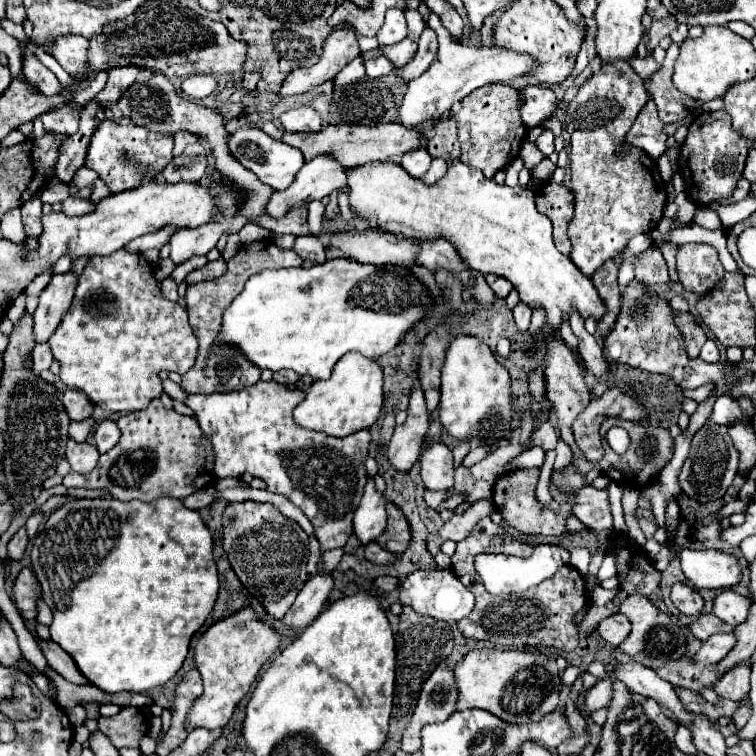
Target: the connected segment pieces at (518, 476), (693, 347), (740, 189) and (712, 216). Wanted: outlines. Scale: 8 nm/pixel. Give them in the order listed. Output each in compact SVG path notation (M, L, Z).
M532 467L532 469L516 469L510 473L504 473L502 477L496 479L494 483L494 491L492 491L492 503L496 505L496 509L502 513L504 521L514 527L520 533L532 533L532 535L562 535L566 533L566 519L572 515L571 499L567 501L552 501L552 505L542 505L536 499L536 483L538 483L538 475L540 469Z
M686 315L686 317L680 317L678 321L674 321L676 327L680 329L682 333L682 339L684 339L684 345L686 345L686 353L690 359L696 359L704 341L706 341L706 335L702 331L702 327L696 323L694 315Z
M744 177L738 181L738 187L736 187L736 191L732 193L732 197L728 197L728 199L722 199L720 203L724 203L724 205L728 205L728 203L736 203L736 201L742 201L746 195L748 195L748 191L750 191L750 183L748 181L744 181Z
M698 209L698 211L696 211L694 223L702 225L702 227L706 227L706 229L718 229L718 227L722 227L720 221L718 221L718 217L716 217L716 213L714 213L714 211L706 211L706 209L702 209L702 211Z

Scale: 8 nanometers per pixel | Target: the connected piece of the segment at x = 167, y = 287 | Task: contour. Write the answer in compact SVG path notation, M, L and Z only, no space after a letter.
M166 277L162 281L162 295L166 299L170 299L170 301L178 301L178 293L176 291L178 291L178 283L172 277Z

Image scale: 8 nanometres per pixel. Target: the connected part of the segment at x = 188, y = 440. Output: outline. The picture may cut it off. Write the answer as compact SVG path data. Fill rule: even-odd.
M160 399L152 401L152 405L148 405L142 411L132 411L122 415L118 421L118 427L122 431L120 441L108 451L100 455L98 465L94 467L94 471L90 471L88 475L80 475L80 473L68 473L64 477L64 485L66 487L84 487L84 489L106 489L110 491L112 497L120 499L120 501L132 501L132 499L140 499L140 501L154 501L160 495L170 495L176 499L184 499L208 485L212 485L216 481L214 475L214 451L212 451L212 443L204 437L202 429L198 427L194 417L186 417L180 415L176 411L170 411L162 405Z

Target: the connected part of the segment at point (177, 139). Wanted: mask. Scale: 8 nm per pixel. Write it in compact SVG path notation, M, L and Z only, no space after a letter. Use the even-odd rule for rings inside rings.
M188 131L176 133L176 135L174 135L174 151L172 151L172 155L174 155L174 157L182 155L184 147L190 145L190 143L196 143L196 141L198 141L198 139L194 137L194 133L188 133Z

